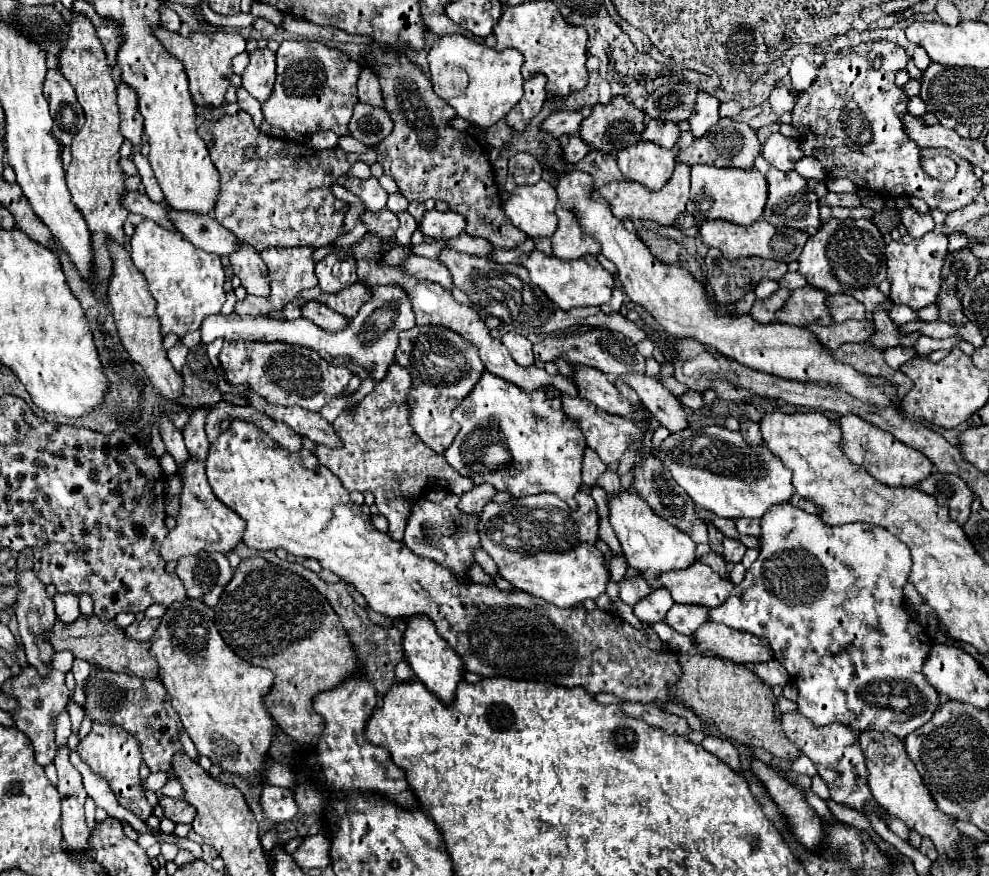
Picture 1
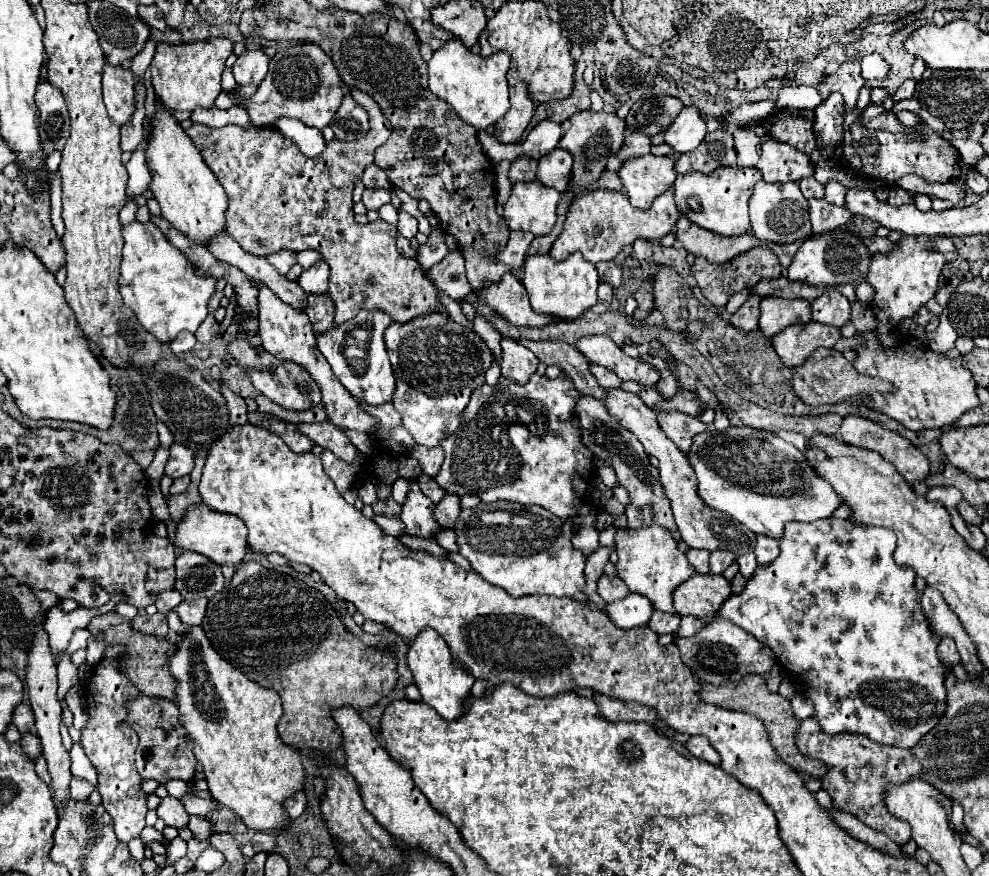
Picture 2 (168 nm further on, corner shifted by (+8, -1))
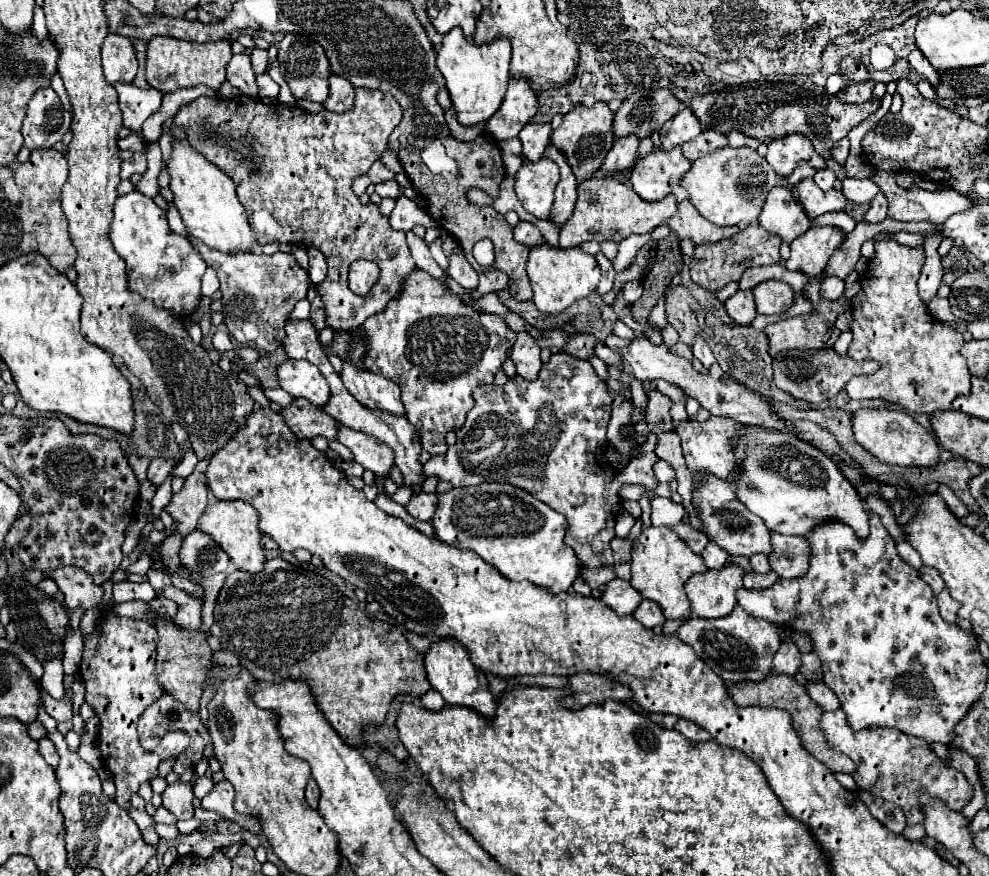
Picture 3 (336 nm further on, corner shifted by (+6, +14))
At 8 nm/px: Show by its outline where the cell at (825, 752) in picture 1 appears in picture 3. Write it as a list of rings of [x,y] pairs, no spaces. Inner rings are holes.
[[[841,709],[825,711],[819,719],[819,729],[823,731],[831,749],[845,753],[857,765],[857,771],[853,773],[857,787],[901,807],[907,817],[907,825],[917,825],[923,821],[923,813],[917,801],[917,789],[921,787],[927,789],[927,793],[931,793],[933,797],[945,801],[947,807],[955,811],[959,811],[973,795],[973,789],[963,777],[963,773],[945,767],[943,761],[929,747],[929,743],[919,737],[907,737],[897,729],[863,729],[855,733],[847,725],[845,713]]]

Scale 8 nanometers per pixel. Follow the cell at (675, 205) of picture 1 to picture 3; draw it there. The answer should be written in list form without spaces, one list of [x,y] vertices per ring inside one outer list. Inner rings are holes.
[[[615,177],[609,179],[587,179],[577,187],[577,203],[571,217],[561,225],[559,231],[559,247],[577,247],[585,241],[623,241],[631,233],[651,233],[655,227],[665,223],[677,213],[675,195],[667,195],[659,201],[647,203],[643,201],[629,183],[623,183]]]

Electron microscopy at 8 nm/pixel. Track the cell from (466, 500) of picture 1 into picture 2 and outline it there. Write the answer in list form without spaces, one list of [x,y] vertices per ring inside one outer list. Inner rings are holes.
[[[445,494],[445,498],[435,504],[433,508],[433,518],[437,520],[437,524],[441,528],[451,528],[457,520],[461,512],[461,506],[459,506],[459,496],[457,494]]]

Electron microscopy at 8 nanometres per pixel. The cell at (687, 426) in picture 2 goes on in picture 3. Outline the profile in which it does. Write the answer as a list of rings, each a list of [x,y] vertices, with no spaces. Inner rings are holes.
[[[711,415],[707,421],[695,421],[695,419],[681,421],[675,431],[681,437],[681,447],[683,447],[683,457],[687,461],[687,467],[693,473],[711,473],[715,477],[727,479],[737,465],[731,437],[741,435],[739,427],[741,425],[737,421],[731,421],[727,417],[715,417],[715,415]]]

